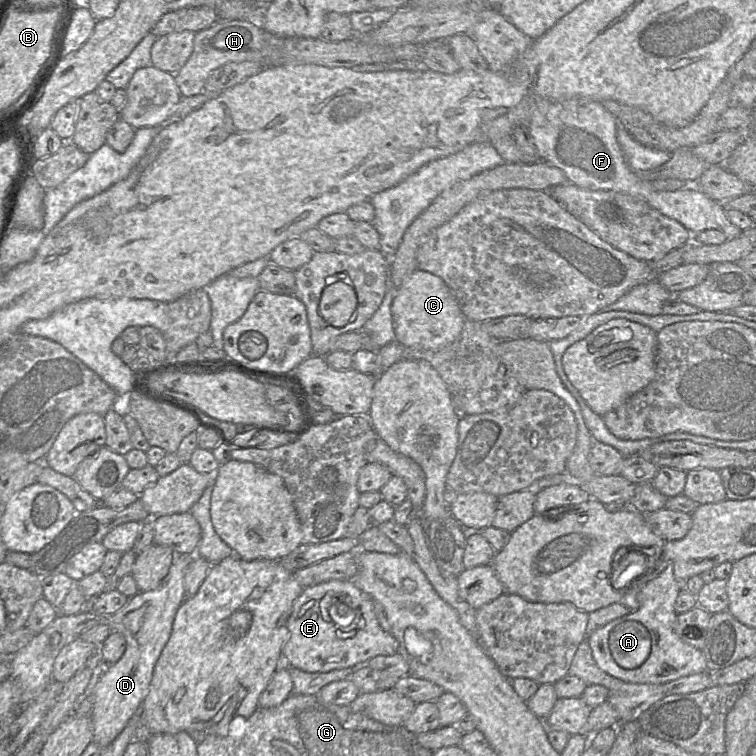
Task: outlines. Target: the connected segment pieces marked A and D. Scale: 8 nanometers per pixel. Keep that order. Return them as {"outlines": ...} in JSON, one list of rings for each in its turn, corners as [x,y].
{"outlines":[[[[661,557],[658,570],[655,573],[648,573],[639,584],[643,586],[639,592],[638,610],[612,620],[587,636],[586,640],[597,665],[607,674],[625,683],[639,684],[665,684],[684,676],[707,671],[707,662],[703,652],[682,641],[675,632],[678,615],[675,611],[675,603],[683,583],[674,576],[672,562],[665,561]]],[[[177,555],[167,576],[158,587],[149,591],[138,592],[117,612],[96,614],[96,617],[100,618],[101,624],[109,626],[112,631],[122,633],[126,640],[126,649],[122,657],[116,663],[105,666],[94,680],[91,691],[89,691],[94,698],[94,706],[90,716],[93,724],[92,742],[97,743],[101,747],[110,745],[121,733],[132,716],[141,709],[142,703],[148,694],[155,664],[170,638],[175,615],[186,599],[184,576],[192,557],[193,555]]]]}

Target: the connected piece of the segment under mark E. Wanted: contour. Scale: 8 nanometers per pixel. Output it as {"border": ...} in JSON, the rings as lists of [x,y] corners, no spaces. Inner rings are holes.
{"border":[[[330,580],[303,588],[293,602],[287,626],[289,636],[282,647],[283,663],[307,672],[328,672],[334,669],[359,667],[377,655],[395,654],[399,648],[397,639],[380,626],[372,598],[356,587],[351,580]],[[335,600],[344,601],[354,610],[355,619],[350,626],[341,626],[329,618],[327,609]],[[361,618],[365,620],[365,626],[356,632]]]}

